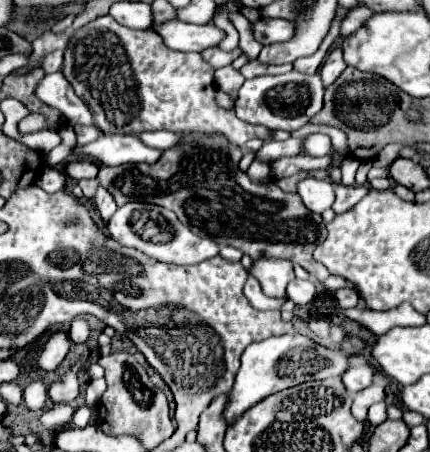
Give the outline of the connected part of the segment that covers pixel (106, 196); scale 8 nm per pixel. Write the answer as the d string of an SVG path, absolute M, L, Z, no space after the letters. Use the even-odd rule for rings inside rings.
M98 187L98 191L96 191L94 205L96 205L96 209L98 209L98 213L100 213L100 217L104 221L108 221L114 215L114 211L118 209L118 205L116 205L114 197L110 195L110 191L108 189L102 189L102 187Z

